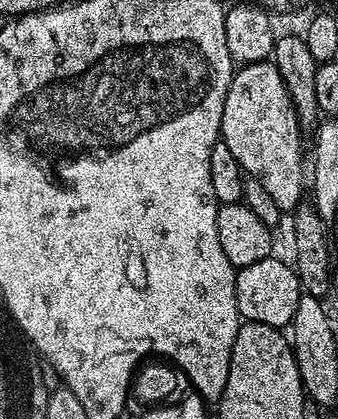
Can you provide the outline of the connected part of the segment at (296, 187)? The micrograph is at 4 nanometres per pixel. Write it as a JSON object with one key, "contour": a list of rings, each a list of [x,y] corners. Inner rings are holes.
{"contour":[[[271,60],[259,61],[258,63],[250,63],[249,65],[239,66],[233,72],[232,82],[230,87],[226,91],[226,103],[222,107],[222,123],[220,124],[220,135],[222,140],[226,143],[226,147],[230,147],[230,152],[233,153],[234,159],[238,159],[240,168],[245,174],[254,179],[258,179],[258,182],[262,183],[262,186],[266,187],[267,194],[274,199],[274,202],[283,211],[292,211],[301,204],[300,201],[304,195],[306,197],[306,153],[304,157],[304,145],[300,142],[300,136],[302,136],[302,130],[300,127],[300,120],[296,118],[296,108],[294,103],[290,99],[290,95],[286,91],[286,83],[282,83],[282,75],[278,71],[278,67]]]}

